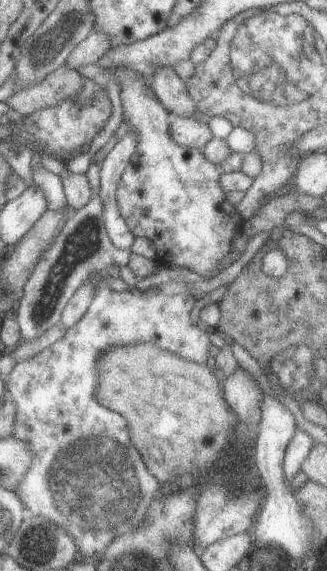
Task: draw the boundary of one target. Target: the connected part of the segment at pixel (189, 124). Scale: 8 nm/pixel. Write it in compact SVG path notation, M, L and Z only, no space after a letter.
M180 116L172 117L172 121L168 124L168 133L176 145L199 150L213 137L204 120Z

